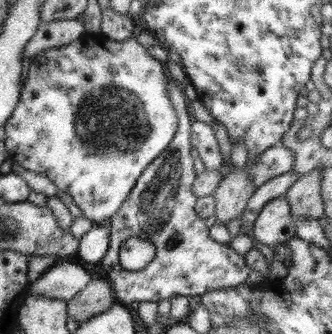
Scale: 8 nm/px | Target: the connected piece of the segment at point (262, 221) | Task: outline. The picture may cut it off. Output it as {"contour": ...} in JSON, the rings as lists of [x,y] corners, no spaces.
{"contour":[[[284,195],[267,202],[257,217],[253,228],[257,242],[274,248],[295,237],[296,222]]]}

